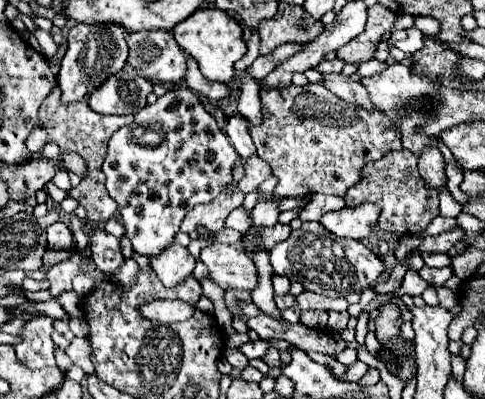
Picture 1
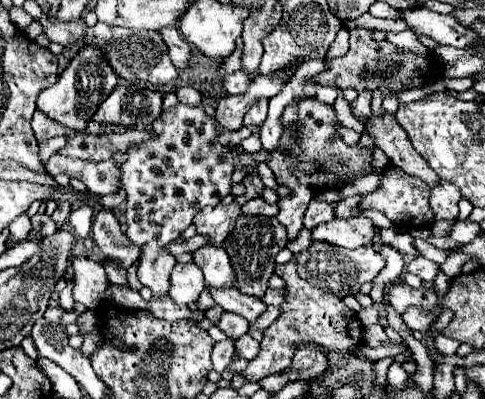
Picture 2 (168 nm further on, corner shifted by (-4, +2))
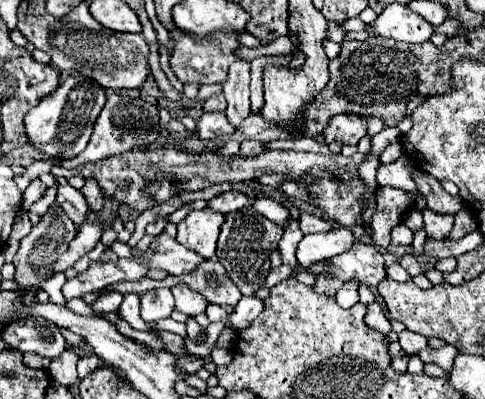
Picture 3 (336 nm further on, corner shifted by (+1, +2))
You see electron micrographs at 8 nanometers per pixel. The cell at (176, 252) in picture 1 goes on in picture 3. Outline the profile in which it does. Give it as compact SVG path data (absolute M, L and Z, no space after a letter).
M177 285L173 289L173 297L175 297L175 309L177 311L181 311L181 313L185 313L189 317L197 317L197 315L205 313L207 301L203 299L201 293L195 293L185 285Z

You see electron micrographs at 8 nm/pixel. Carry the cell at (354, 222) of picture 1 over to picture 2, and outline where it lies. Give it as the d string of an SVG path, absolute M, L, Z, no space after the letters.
M364 215L350 219L332 219L312 229L314 241L326 241L344 249L358 249L362 245L370 245L374 235L376 235L376 227Z

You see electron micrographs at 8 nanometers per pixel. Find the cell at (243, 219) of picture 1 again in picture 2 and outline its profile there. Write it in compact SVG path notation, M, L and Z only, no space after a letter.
M250 199L248 203L242 205L242 213L244 215L276 215L278 207L276 205L268 205L264 203L264 199Z

